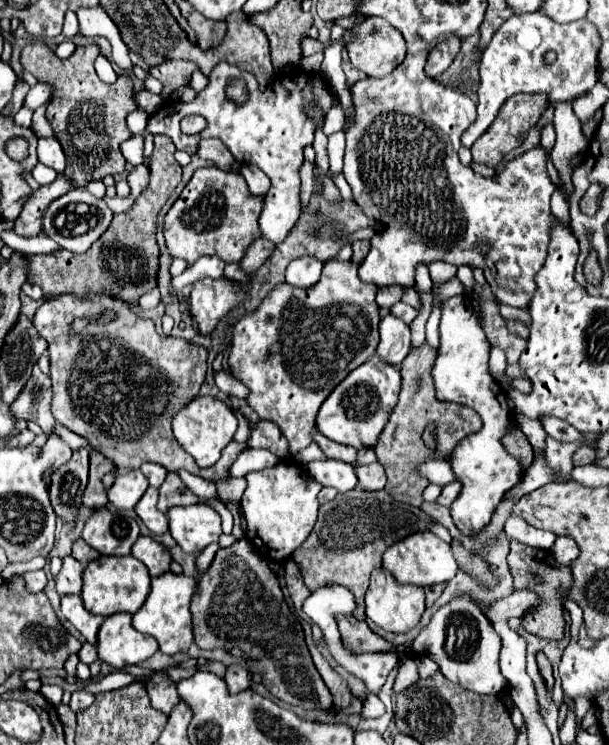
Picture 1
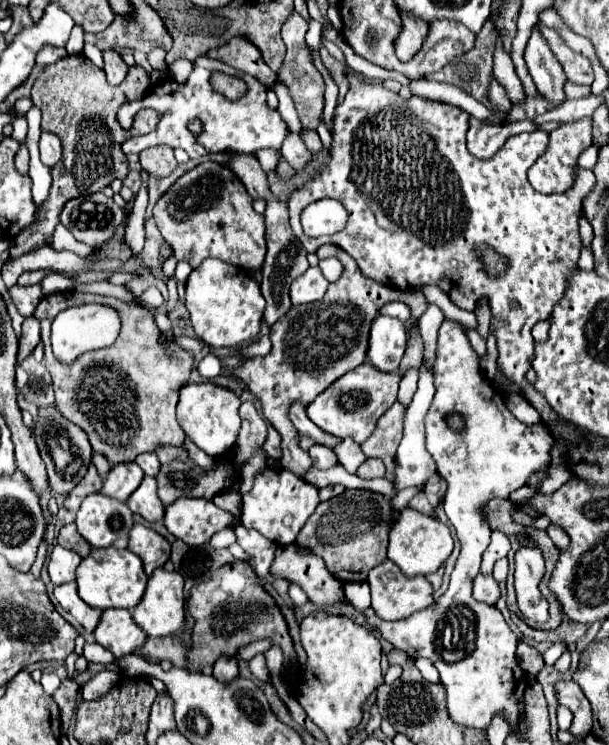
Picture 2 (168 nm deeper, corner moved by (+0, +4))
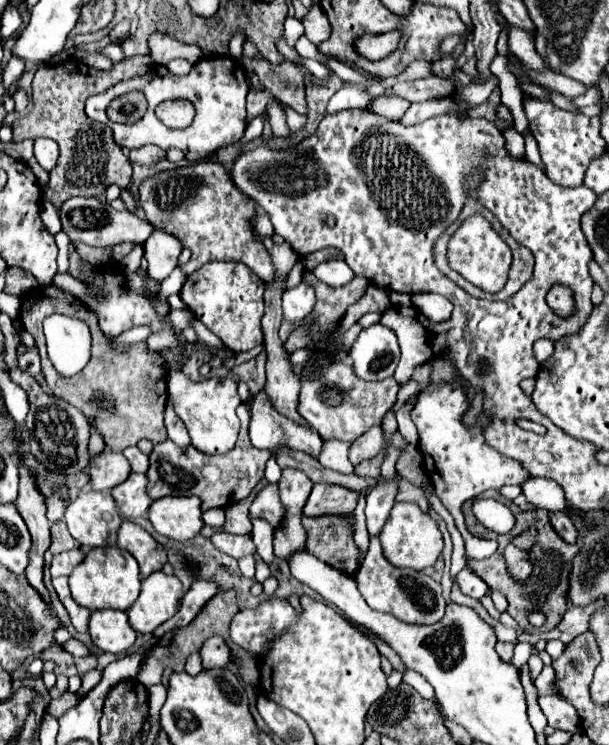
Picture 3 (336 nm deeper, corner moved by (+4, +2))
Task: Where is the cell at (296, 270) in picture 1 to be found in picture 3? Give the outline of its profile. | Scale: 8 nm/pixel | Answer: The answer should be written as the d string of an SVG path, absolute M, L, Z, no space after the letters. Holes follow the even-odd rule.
M300 283L298 287L288 289L282 297L284 321L292 321L292 323L302 321L314 309L314 303L316 303L316 295L312 287Z

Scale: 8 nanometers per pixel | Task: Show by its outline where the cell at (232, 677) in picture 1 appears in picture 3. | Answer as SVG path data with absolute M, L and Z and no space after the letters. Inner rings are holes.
M210 637L208 641L204 641L200 655L204 669L226 667L230 663L230 647L222 637Z

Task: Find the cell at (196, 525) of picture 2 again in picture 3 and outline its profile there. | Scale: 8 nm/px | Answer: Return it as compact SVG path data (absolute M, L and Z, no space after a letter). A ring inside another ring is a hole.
M160 497L150 505L150 523L160 535L176 541L188 541L204 527L200 497Z

